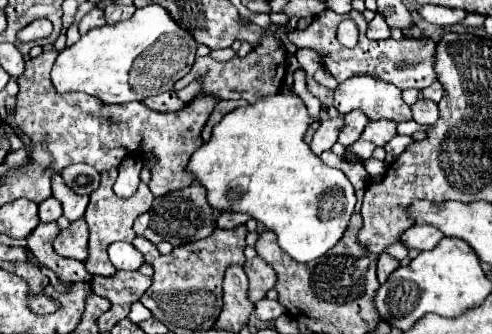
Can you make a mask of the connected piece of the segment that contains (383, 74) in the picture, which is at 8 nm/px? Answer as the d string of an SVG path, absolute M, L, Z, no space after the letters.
M324 10L318 16L314 16L314 22L306 30L292 30L288 32L288 40L294 42L298 48L312 48L316 50L322 60L324 68L338 80L344 82L346 78L352 78L356 74L370 74L376 76L378 80L390 82L400 90L406 88L416 88L424 90L432 82L438 80L434 64L436 64L436 42L430 38L402 38L402 40L368 40L366 38L366 20L362 18L360 12L352 10L346 18L352 18L354 22L360 22L360 44L356 48L344 48L338 38L336 38L336 28L344 20L344 16Z

